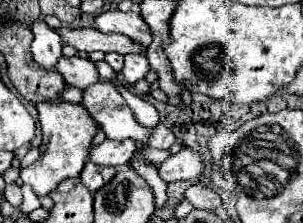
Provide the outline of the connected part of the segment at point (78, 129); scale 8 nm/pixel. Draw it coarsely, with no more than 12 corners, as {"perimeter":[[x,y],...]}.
{"perimeter":[[39,104],[41,158],[21,170],[37,196],[77,178],[95,138],[81,104]]}

